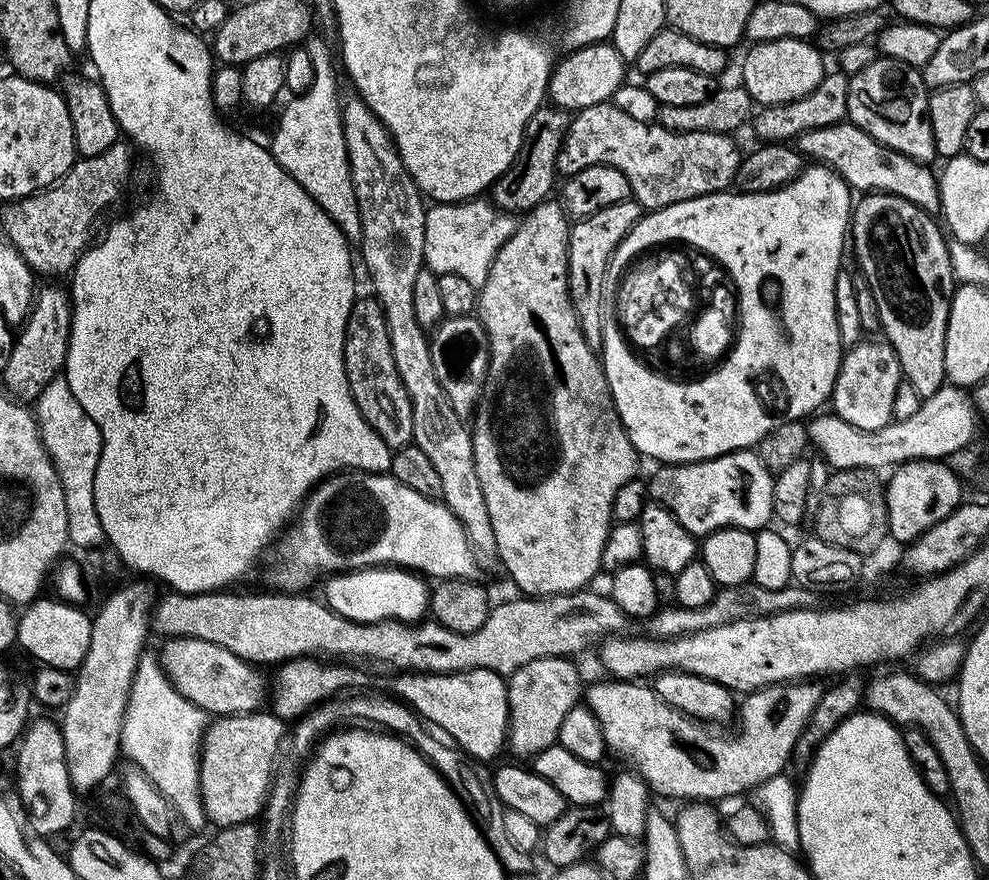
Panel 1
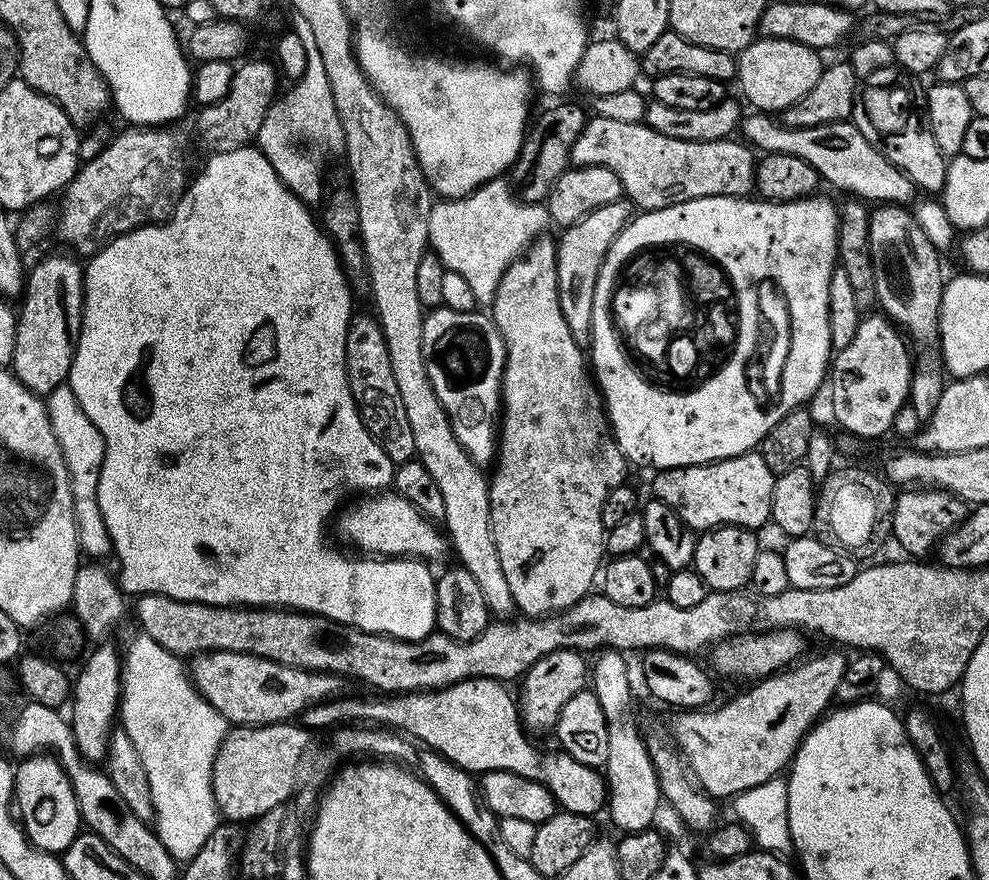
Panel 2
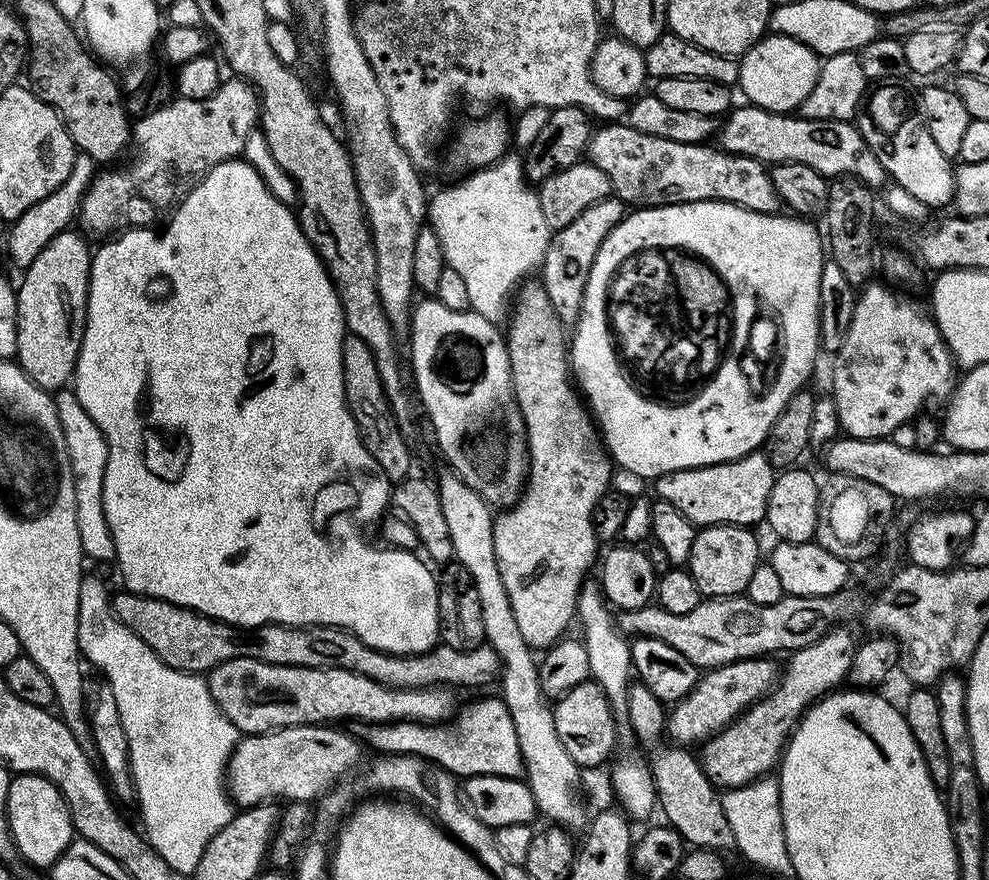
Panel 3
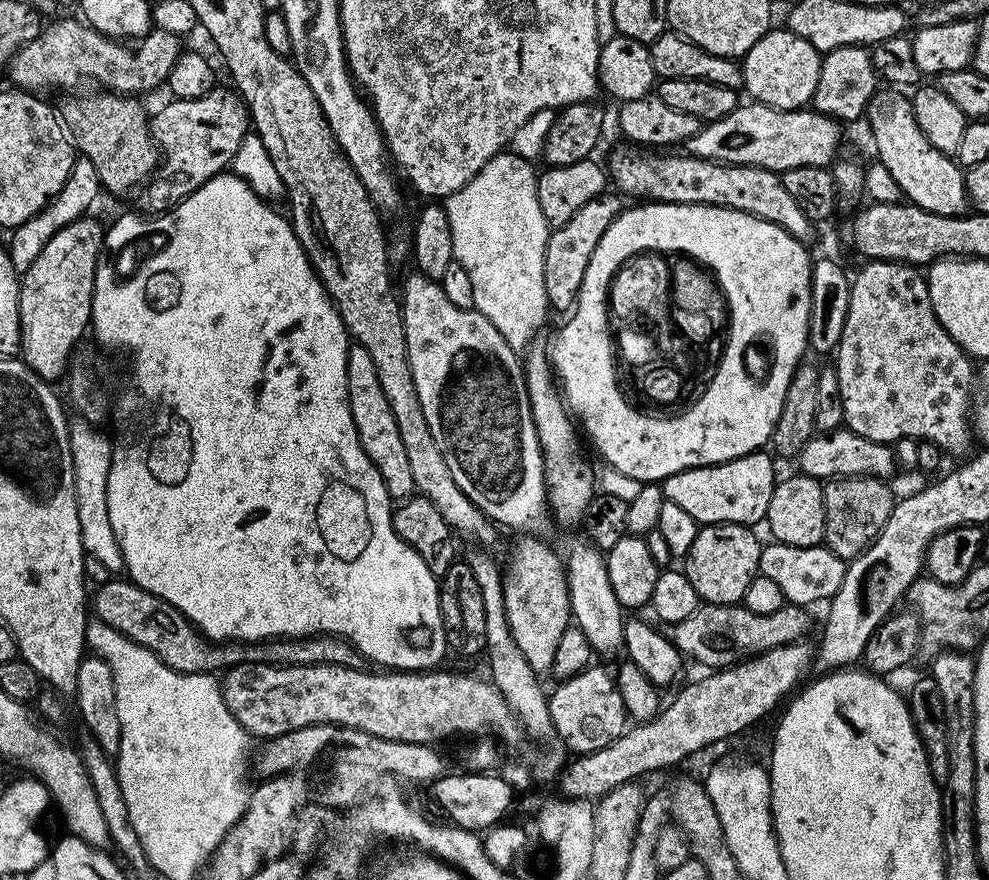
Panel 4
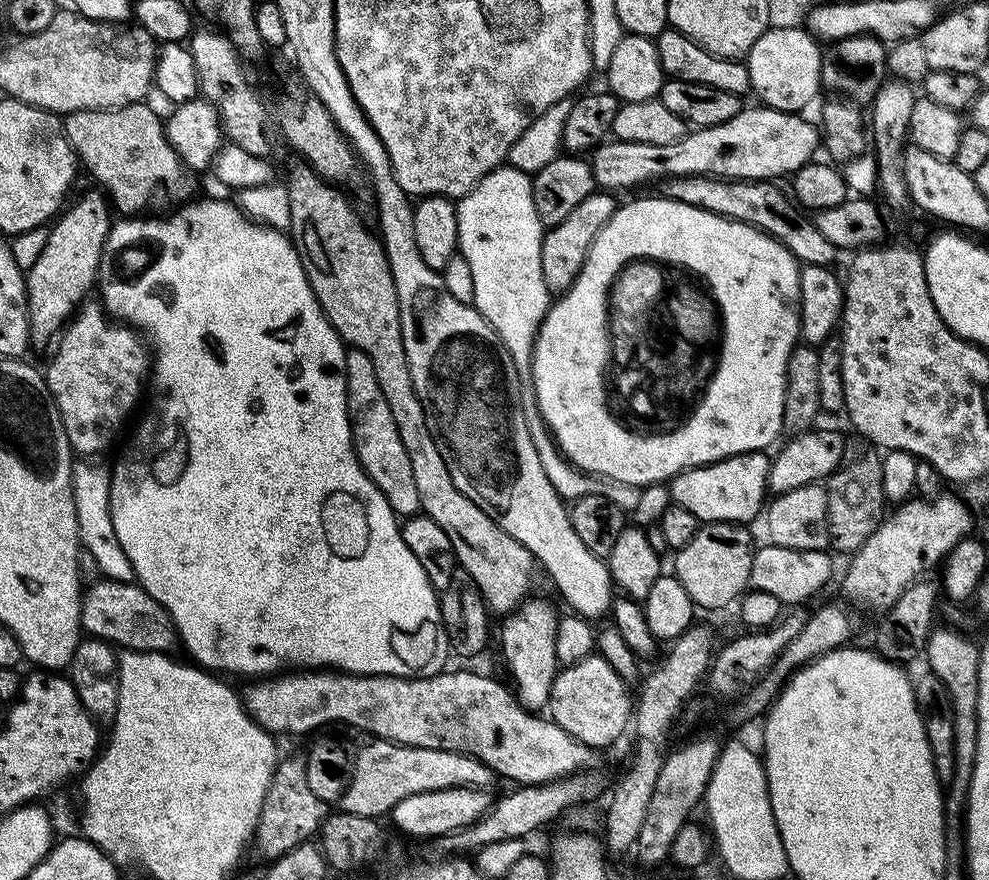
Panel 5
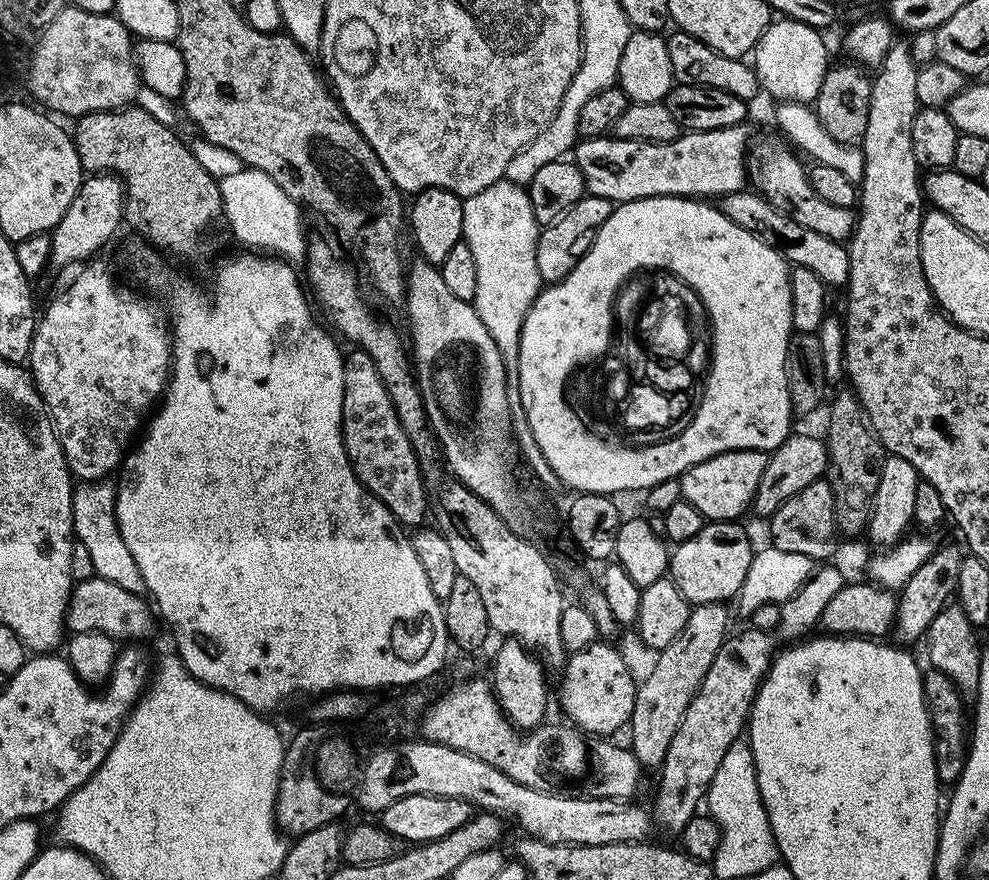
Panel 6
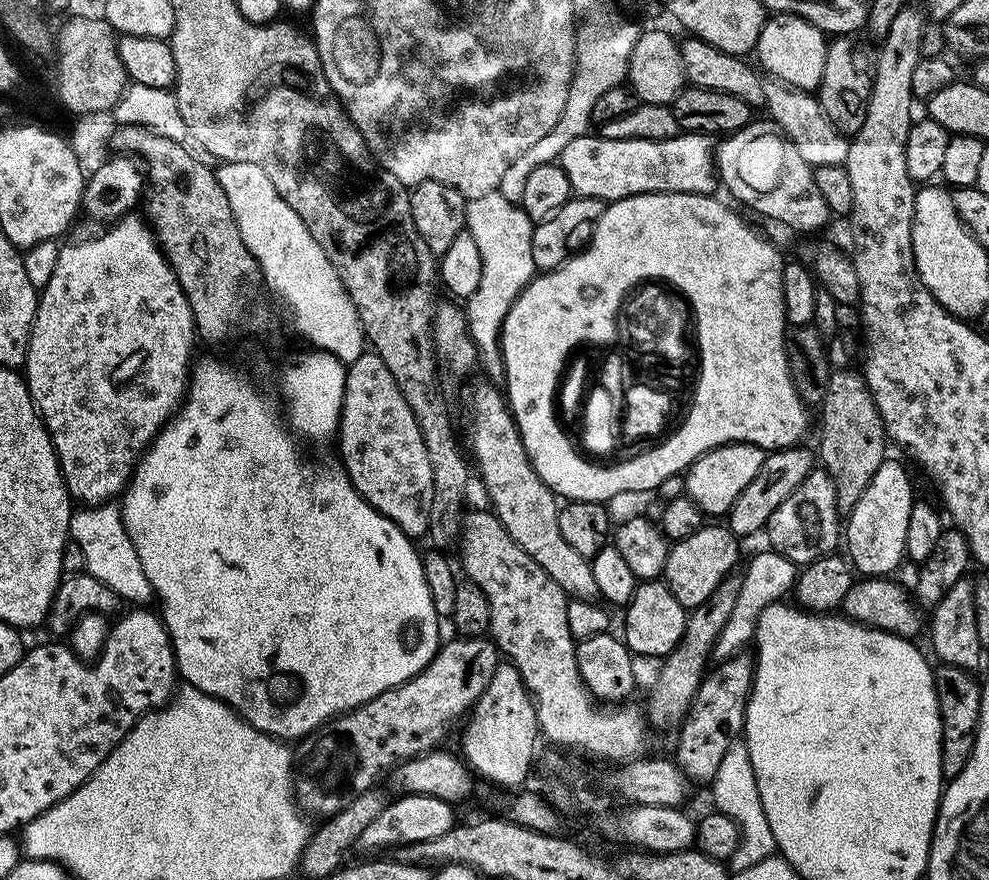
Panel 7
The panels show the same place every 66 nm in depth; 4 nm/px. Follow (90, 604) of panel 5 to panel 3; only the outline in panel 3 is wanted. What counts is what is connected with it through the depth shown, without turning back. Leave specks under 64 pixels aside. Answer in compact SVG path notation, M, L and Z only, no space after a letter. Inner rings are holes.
M120 590L111 597L112 611L116 617L138 634L150 650L166 666L179 672L207 674L214 666L230 658L254 658L258 662L270 662L274 666L298 666L299 668L341 668L362 674L387 688L434 688L453 686L480 688L497 679L500 659L490 647L474 650L454 650L441 643L417 656L395 656L389 652L366 646L346 628L331 628L325 624L309 624L307 628L291 628L288 624L264 624L261 628L235 628L223 620L211 620L189 608L143 596L137 592Z

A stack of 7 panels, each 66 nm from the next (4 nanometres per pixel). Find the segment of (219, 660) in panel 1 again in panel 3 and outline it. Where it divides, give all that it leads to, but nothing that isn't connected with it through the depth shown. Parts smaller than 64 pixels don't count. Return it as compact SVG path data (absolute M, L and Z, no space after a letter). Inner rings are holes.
M230 658L214 666L206 676L208 689L222 714L236 728L237 733L260 736L264 732L277 732L280 728L293 728L299 724L329 722L363 722L386 724L398 720L412 720L415 724L438 724L457 711L457 693L448 686L434 688L387 688L357 672L341 668L299 668L298 666L274 666L270 662L258 662L254 658Z

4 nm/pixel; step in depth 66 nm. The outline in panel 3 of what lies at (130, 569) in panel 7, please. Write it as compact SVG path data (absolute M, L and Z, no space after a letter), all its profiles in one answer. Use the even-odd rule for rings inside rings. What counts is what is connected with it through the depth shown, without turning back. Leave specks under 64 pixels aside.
M61 390L55 393L58 422L62 422L62 434L66 438L66 450L70 458L74 478L74 498L76 499L76 513L78 514L78 542L82 542L82 550L89 561L116 559L114 534L110 534L110 522L106 522L106 510L102 502L102 486L106 478L106 462L108 461L108 447L102 430L82 410L82 402L78 402L75 391Z

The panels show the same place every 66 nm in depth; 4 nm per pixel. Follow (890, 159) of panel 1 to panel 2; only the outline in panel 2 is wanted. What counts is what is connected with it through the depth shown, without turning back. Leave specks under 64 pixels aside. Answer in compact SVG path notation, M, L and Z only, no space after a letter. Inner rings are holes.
M768 114L745 115L742 120L743 139L753 149L761 153L777 152L778 154L794 154L798 158L810 162L814 170L818 170L821 181L833 184L836 188L848 192L853 197L865 202L882 204L899 204L908 206L917 199L918 186L898 166L894 166L878 149L870 146L856 125L839 120L833 124L822 126L806 126L805 128L787 128L779 119Z

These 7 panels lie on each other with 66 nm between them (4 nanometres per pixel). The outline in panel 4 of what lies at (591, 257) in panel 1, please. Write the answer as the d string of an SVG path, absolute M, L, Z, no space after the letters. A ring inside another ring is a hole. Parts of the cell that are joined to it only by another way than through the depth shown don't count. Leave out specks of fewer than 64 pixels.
M606 190L598 198L590 198L590 202L586 202L586 206L582 206L582 210L578 210L578 214L570 218L570 222L549 231L544 259L544 281L548 307L553 313L568 314L575 309L582 282L586 278L586 266L590 266L590 258L594 250L598 250L602 234L610 230L610 226L620 217L625 207L625 201L615 191Z

